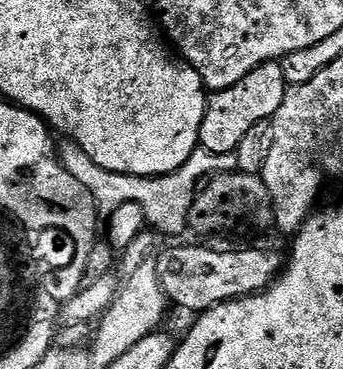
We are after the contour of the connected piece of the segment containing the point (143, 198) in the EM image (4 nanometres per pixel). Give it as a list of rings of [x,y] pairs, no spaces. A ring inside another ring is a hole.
[[[59,141],[56,149],[62,167],[88,191],[99,207],[106,206],[105,209],[111,211],[120,204],[140,204],[140,208],[144,208],[147,223],[163,236],[187,233],[194,196],[207,179],[216,173],[233,173],[238,170],[235,153],[212,154],[199,148],[192,152],[192,156],[188,156],[180,169],[173,170],[171,174],[163,174],[157,178],[137,178],[131,174],[116,174],[100,168],[92,160],[92,156],[88,156],[88,152],[84,152],[84,148],[80,148],[80,144],[75,142]]]

